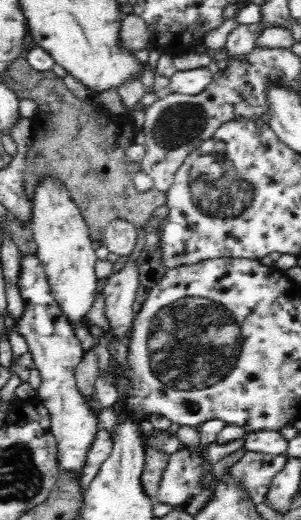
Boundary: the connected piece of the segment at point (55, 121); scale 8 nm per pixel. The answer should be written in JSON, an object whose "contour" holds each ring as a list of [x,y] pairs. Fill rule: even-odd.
{"contour":[[[67,89],[67,91],[69,93],[63,95],[65,103],[61,99],[49,103],[49,99],[47,99],[45,103],[38,103],[39,111],[30,118],[31,147],[27,151],[27,159],[25,159],[27,165],[25,165],[22,183],[22,193],[24,193],[26,201],[32,207],[33,199],[35,199],[35,189],[39,187],[39,183],[43,179],[54,179],[58,185],[68,191],[70,198],[82,211],[82,216],[87,219],[88,231],[93,241],[101,241],[105,234],[105,227],[113,219],[127,219],[136,228],[144,228],[154,215],[154,211],[159,206],[166,205],[166,194],[162,191],[153,187],[149,191],[139,192],[133,184],[133,176],[141,171],[142,166],[140,163],[127,159],[125,149],[127,150],[127,147],[133,145],[133,143],[145,146],[144,132],[137,129],[137,123],[130,121],[132,117],[130,114],[114,114],[107,108],[97,107],[97,103],[93,99],[81,101],[79,97],[75,97],[76,91],[70,89]],[[89,116],[95,116],[95,125],[93,125],[93,121],[89,121]]]}

